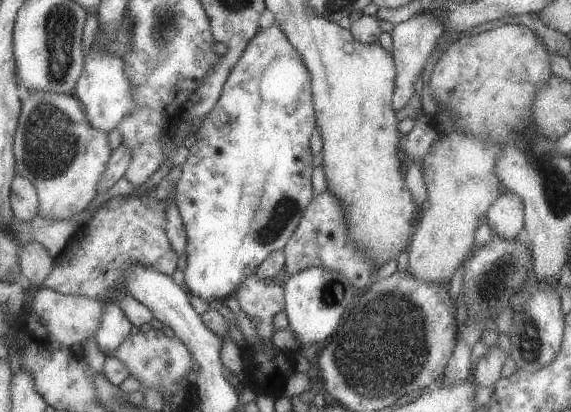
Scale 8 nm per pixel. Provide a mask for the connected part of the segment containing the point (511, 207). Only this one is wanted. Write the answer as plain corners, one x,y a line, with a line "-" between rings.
501,190
484,214
491,233
503,239
513,239
521,231
523,212
519,197
510,191

